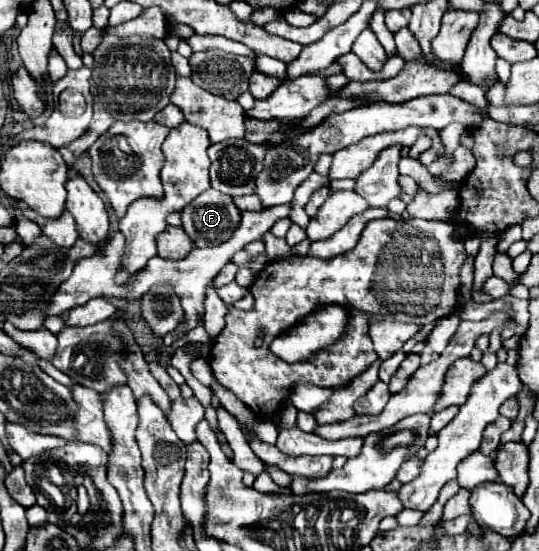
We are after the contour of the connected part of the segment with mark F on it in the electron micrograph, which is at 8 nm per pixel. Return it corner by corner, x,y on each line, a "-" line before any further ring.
215,189
203,191
193,199
183,211
183,229
197,247
215,247
215,243
225,243
239,227
241,211
229,195

